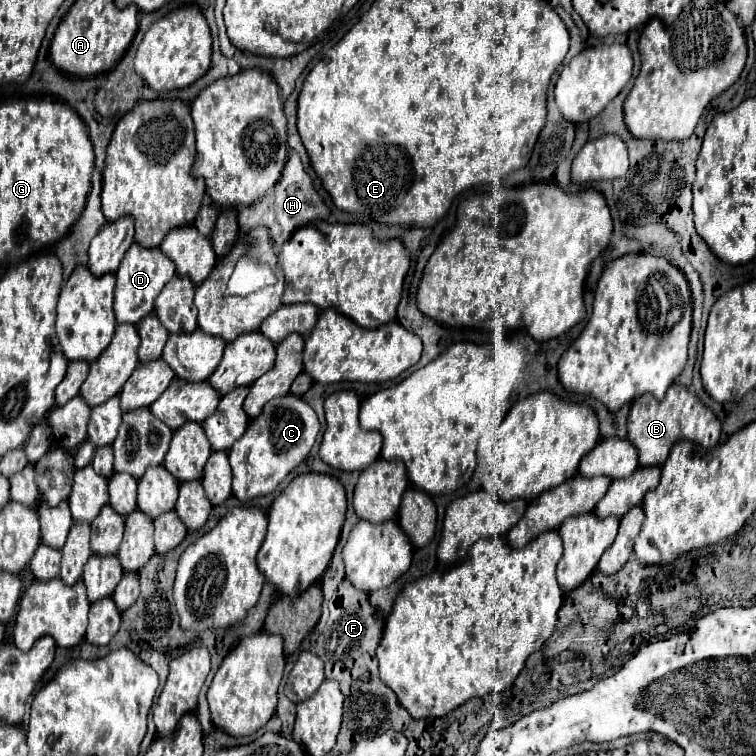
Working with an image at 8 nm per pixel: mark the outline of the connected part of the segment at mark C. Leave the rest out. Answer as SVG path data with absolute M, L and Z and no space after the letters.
M286 394L270 400L262 414L250 420L248 430L242 438L234 442L228 452L230 466L234 472L232 492L240 502L250 502L258 496L266 496L278 488L278 484L302 462L312 450L316 436L320 430L320 422L316 412L294 394Z

